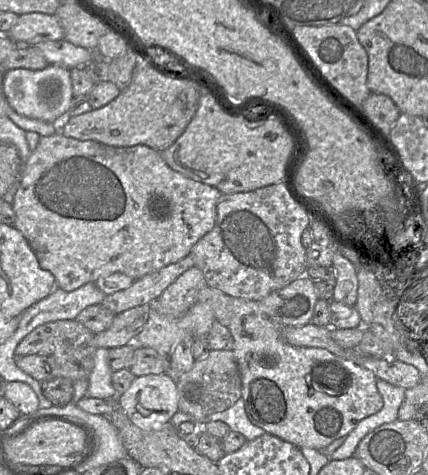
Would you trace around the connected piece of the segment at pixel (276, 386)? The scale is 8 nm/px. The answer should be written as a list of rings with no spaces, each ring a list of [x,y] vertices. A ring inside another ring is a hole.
[[[205,286],[201,289],[198,294],[198,302],[205,303],[210,306],[212,309],[216,321],[213,323],[212,328],[207,335],[208,344],[211,350],[230,350],[234,352],[240,375],[242,380],[242,399],[245,403],[245,411],[249,420],[256,426],[264,429],[267,433],[277,436],[287,442],[290,442],[297,446],[298,448],[308,447],[313,449],[324,449],[330,443],[338,438],[345,438],[364,418],[376,414],[383,407],[383,399],[380,395],[377,385],[376,385],[376,376],[368,369],[362,367],[360,364],[357,364],[351,360],[345,360],[336,355],[332,354],[326,349],[316,348],[316,347],[297,347],[287,343],[282,337],[282,329],[275,324],[272,320],[270,320],[259,308],[259,305],[256,301],[245,300],[241,298],[232,297],[222,293],[221,291],[211,288],[209,286]],[[327,369],[333,373],[338,375],[339,380],[337,382],[337,389],[329,389],[323,383],[318,381],[318,372]]]

